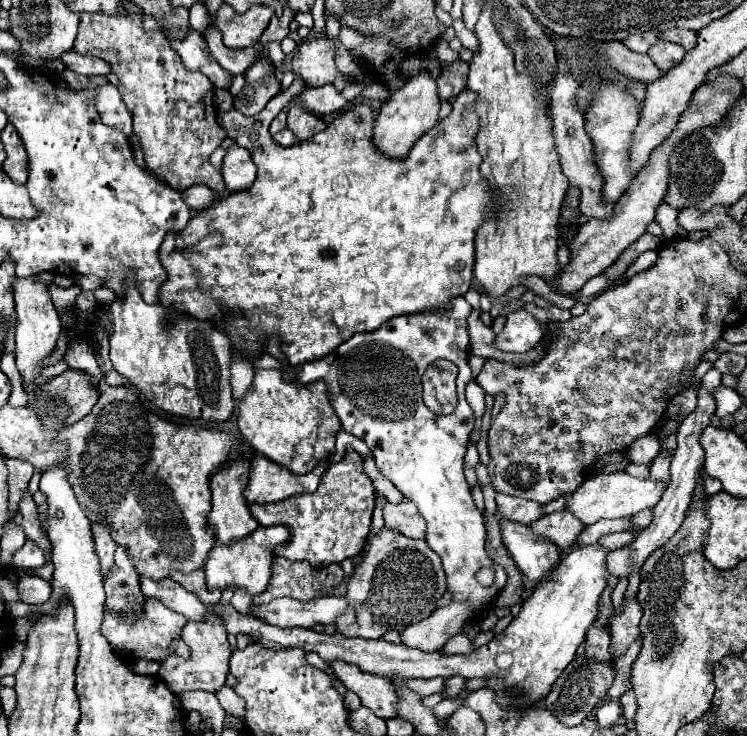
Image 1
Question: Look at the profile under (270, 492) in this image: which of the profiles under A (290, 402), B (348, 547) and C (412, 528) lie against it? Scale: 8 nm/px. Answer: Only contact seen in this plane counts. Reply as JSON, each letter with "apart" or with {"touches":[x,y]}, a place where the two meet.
{"A":{"touches":[285,467]},"B":{"touches":[295,493]},"C":"apart"}

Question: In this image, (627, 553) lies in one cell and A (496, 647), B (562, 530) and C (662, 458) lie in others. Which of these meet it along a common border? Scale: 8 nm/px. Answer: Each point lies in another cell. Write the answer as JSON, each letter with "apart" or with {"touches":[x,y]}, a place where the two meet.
{"A":{"touches":[605,563]},"B":"apart","C":{"touches":[670,470]}}

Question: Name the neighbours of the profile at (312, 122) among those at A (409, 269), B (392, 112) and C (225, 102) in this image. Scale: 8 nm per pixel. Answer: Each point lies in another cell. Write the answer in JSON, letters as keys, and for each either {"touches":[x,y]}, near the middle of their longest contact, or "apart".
{"A":{"touches":[313,135]},"B":"apart","C":"apart"}

